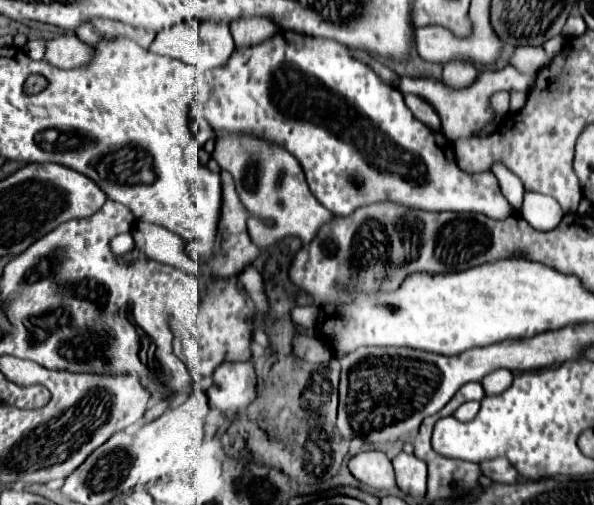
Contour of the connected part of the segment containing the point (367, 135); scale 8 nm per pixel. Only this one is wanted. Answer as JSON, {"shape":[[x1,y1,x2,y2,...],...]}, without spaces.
{"shape":[[280,31,270,41,236,49,226,67,210,71,208,81,214,85,214,95,204,105,208,123,220,133,252,131,286,147,302,165,314,197,336,217,348,217,358,207,380,201,392,201,422,211,472,211,492,219,512,215,512,207,500,193,494,173,468,175,460,171,452,143,446,141,442,133,424,127,424,123,404,107,404,97,398,89,384,85,366,63,350,55,348,47,332,39]]}

